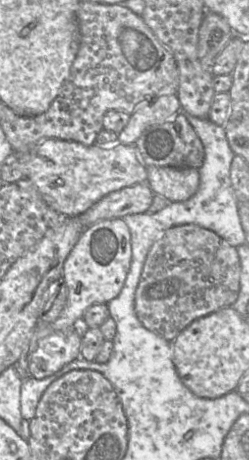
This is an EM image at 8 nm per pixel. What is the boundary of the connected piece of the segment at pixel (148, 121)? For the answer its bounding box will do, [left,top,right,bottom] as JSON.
[117,93,181,145]

